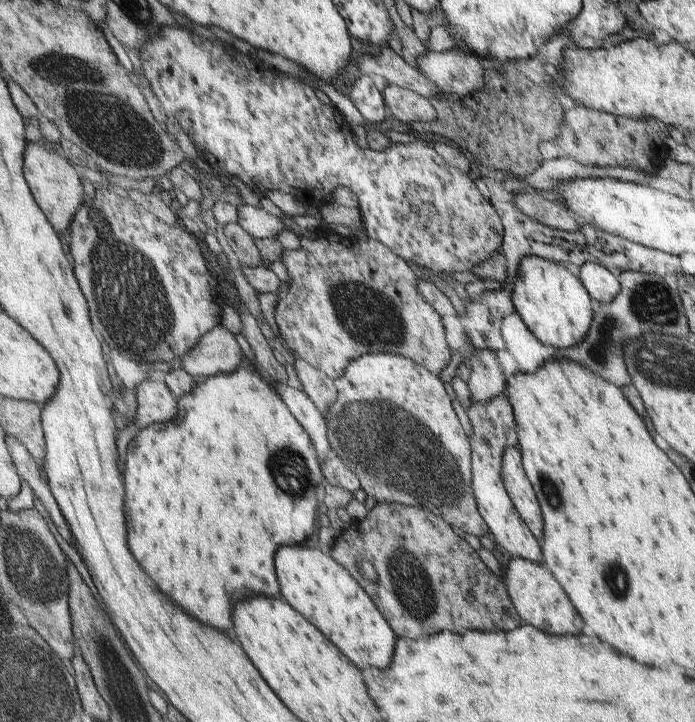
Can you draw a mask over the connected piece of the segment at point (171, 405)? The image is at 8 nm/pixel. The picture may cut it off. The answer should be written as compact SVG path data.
M147 378L135 388L137 394L137 414L128 426L119 431L119 470L123 472L126 447L134 434L152 424L167 424L178 416L181 401L178 401L166 381L158 382Z

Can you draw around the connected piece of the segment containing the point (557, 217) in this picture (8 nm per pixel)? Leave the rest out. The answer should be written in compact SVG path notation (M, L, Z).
M533 190L520 191L515 194L513 204L529 218L553 229L576 231L580 225L571 218L566 208L552 200L542 199Z

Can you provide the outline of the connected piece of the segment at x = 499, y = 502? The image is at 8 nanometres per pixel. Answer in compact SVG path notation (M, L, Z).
M504 392L486 401L473 401L471 398L471 404L466 408L466 415L471 425L471 432L467 437L468 442L472 444L473 496L476 499L476 509L487 523L491 531L490 538L495 545L501 546L513 557L541 563L544 558L541 556L541 548L507 496L500 475L504 448L517 448L512 414L513 410Z

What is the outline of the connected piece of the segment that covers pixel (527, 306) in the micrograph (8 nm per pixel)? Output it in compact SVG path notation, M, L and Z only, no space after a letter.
M538 256L523 258L519 271L512 280L510 297L514 310L528 331L549 350L565 349L579 344L591 328L592 316L589 298L580 278L573 276L561 263Z

